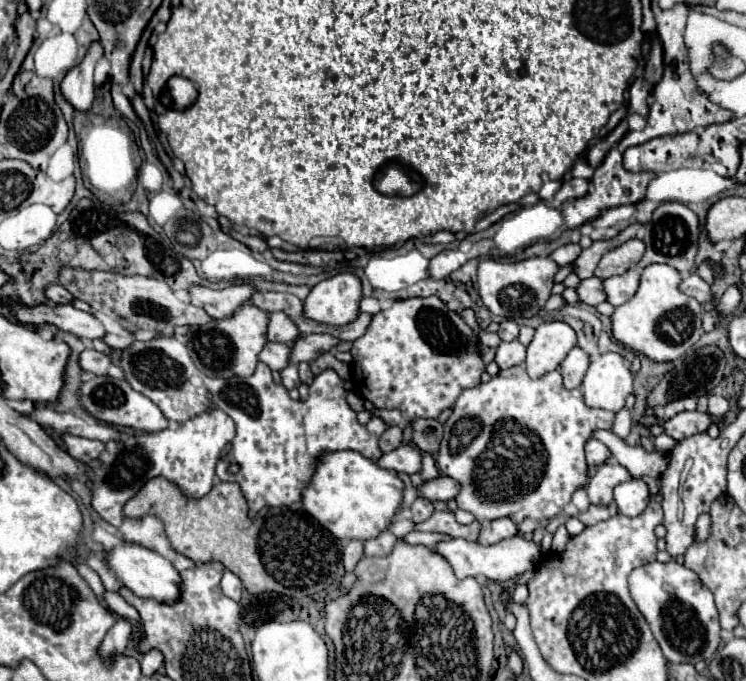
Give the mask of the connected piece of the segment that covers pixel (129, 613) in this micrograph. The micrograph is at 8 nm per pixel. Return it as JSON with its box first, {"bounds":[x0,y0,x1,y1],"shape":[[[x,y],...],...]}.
{"bounds":[105,593,141,623],"shape":[[[105,593],[105,599],[107,599],[107,605],[113,613],[117,613],[119,617],[125,617],[129,621],[139,621],[141,623],[141,617],[137,613],[137,609],[133,609],[133,605],[129,605],[119,593]]]}

